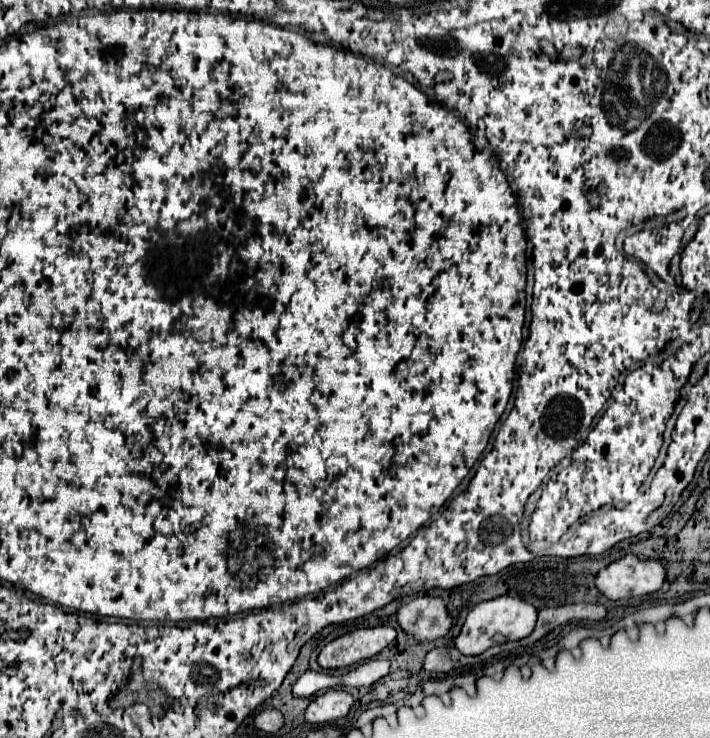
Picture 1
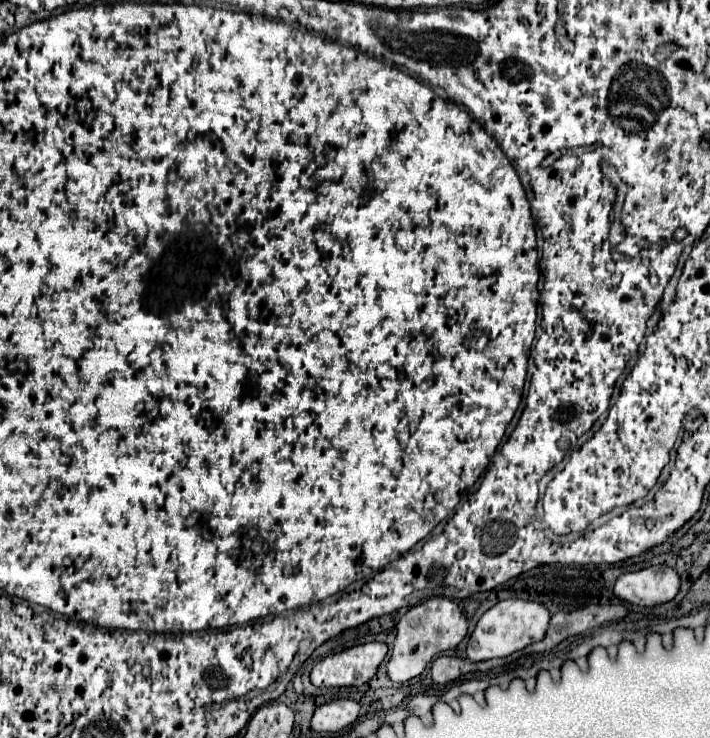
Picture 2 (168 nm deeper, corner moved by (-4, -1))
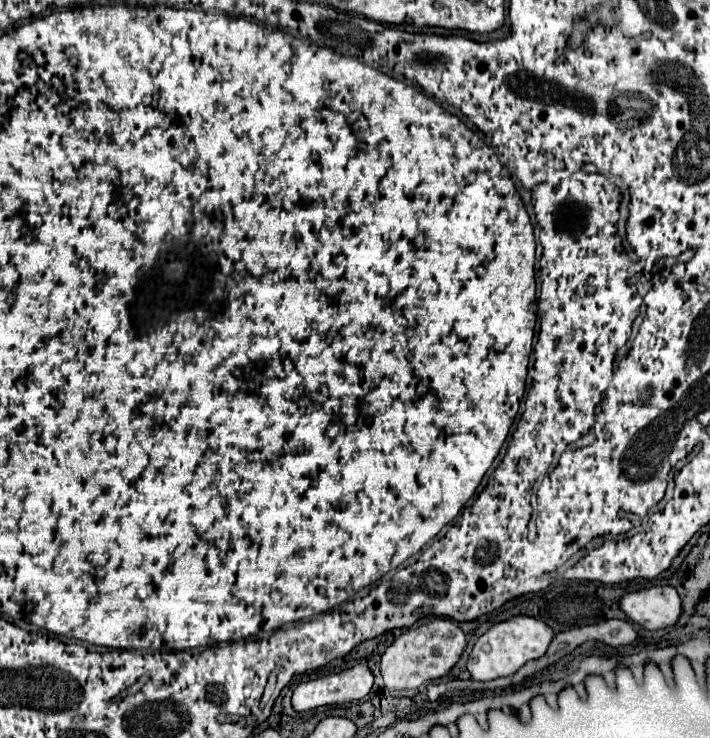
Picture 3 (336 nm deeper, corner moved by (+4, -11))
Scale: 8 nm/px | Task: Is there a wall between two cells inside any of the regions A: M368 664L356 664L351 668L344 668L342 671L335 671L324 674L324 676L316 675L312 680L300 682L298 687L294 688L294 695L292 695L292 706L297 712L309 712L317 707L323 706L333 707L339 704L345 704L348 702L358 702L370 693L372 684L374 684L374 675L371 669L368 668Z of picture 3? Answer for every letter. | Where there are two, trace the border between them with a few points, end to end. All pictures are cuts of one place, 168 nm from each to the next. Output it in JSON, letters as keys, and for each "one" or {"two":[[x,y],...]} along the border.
{"A":"one"}

